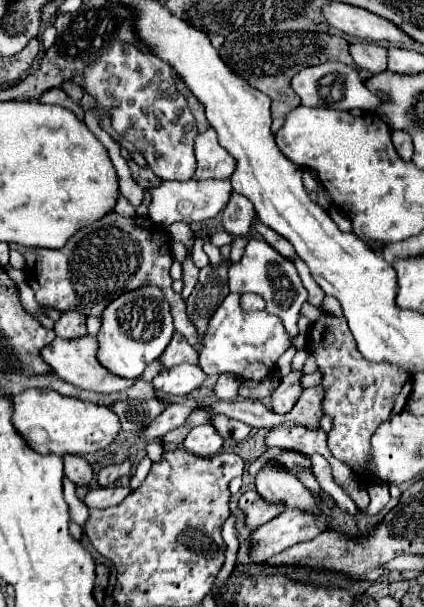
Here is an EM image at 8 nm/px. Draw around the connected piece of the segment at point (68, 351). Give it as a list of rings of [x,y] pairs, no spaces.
[[[84,335],[84,337],[72,339],[72,341],[64,341],[64,339],[56,337],[56,341],[52,345],[42,349],[42,357],[56,371],[56,375],[60,379],[64,379],[66,383],[72,383],[74,387],[80,387],[80,389],[88,389],[88,391],[96,391],[96,393],[120,393],[120,391],[130,389],[136,383],[136,379],[118,377],[118,375],[110,373],[106,367],[102,367],[100,361],[96,359],[96,351],[98,351],[96,337]]]

